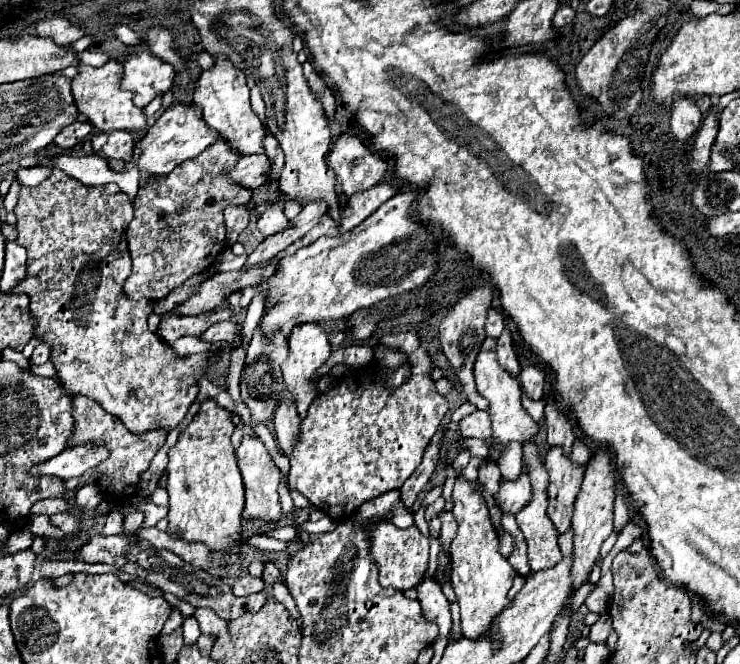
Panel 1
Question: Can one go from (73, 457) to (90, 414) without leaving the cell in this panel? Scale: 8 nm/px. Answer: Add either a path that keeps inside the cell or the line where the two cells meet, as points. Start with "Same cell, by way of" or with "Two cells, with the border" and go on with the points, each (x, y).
Two cells, with the border (67, 447), (93, 444), (95, 447), (106, 448), (106, 450), (108, 450), (109, 452), (109, 456), (103, 462), (100, 462), (100, 465), (95, 470)

